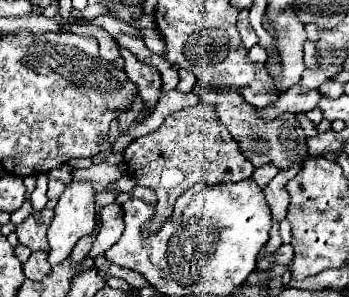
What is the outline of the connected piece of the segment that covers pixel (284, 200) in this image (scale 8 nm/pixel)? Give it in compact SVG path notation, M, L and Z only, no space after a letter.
M293 168L293 170L283 170L279 172L265 188L263 188L263 194L267 198L267 204L273 212L273 218L277 222L283 222L285 220L285 214L287 214L287 204L289 204L289 196L285 194L285 182L289 182L301 168Z

